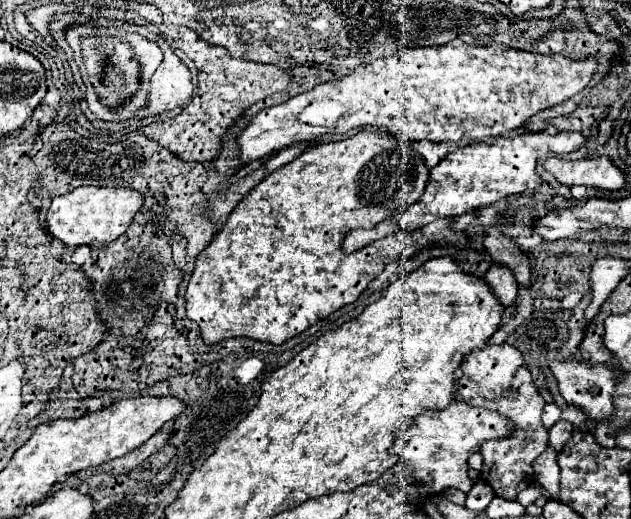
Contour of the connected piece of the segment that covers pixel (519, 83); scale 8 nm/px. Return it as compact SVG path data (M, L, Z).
M450 41L442 47L420 47L420 49L400 49L392 57L378 59L370 65L356 67L354 73L320 83L314 89L300 93L286 103L272 105L262 109L252 117L252 121L242 129L236 137L238 159L240 165L248 165L252 161L262 161L270 155L276 155L280 149L290 147L298 141L314 141L324 135L342 135L350 129L366 129L380 127L388 133L396 135L402 141L480 141L484 137L500 137L508 131L522 127L526 119L554 107L572 95L580 93L588 81L592 79L598 63L596 59L574 61L562 55L534 55L528 51L516 51L502 45L476 47L466 45L462 41Z

